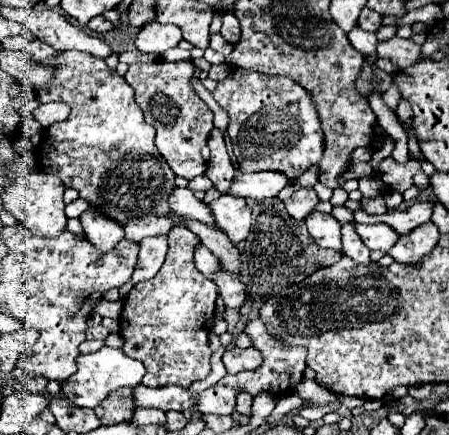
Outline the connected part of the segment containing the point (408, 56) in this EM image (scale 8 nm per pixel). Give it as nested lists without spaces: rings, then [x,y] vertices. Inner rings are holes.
[[[391,37],[387,41],[379,41],[377,45],[377,57],[389,59],[399,71],[411,65],[417,55],[421,55],[419,45],[415,45],[411,39],[401,39],[401,37]]]

